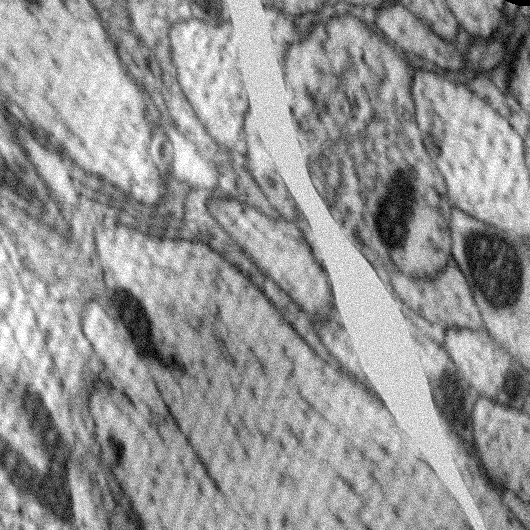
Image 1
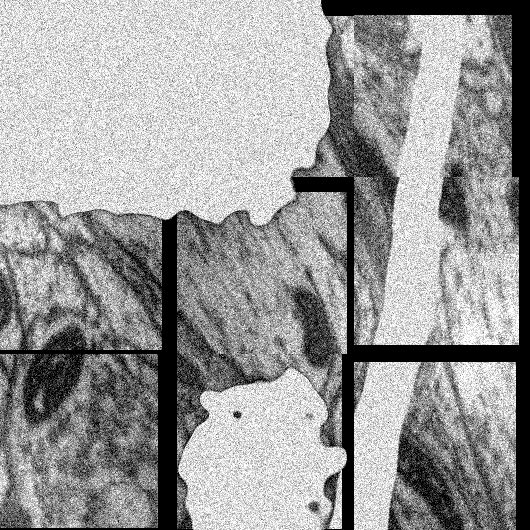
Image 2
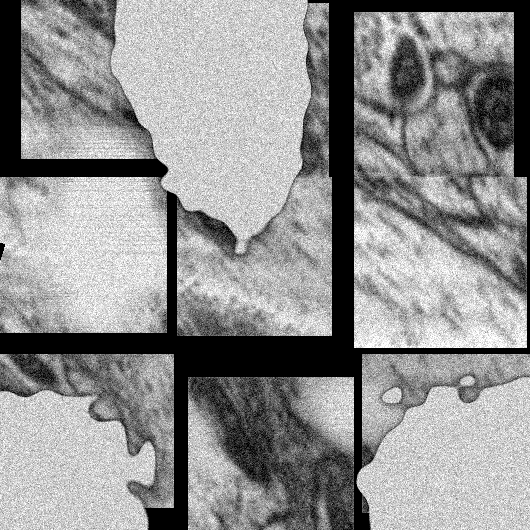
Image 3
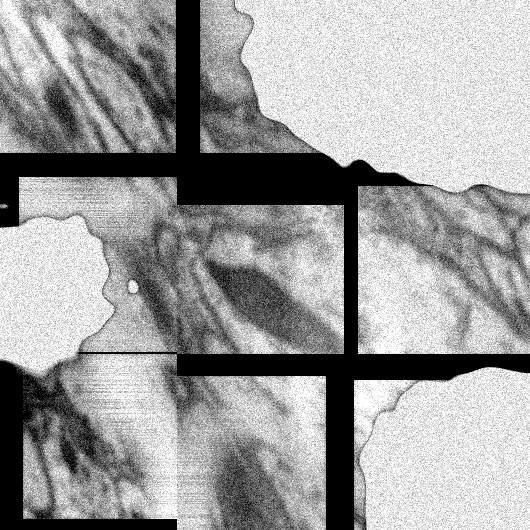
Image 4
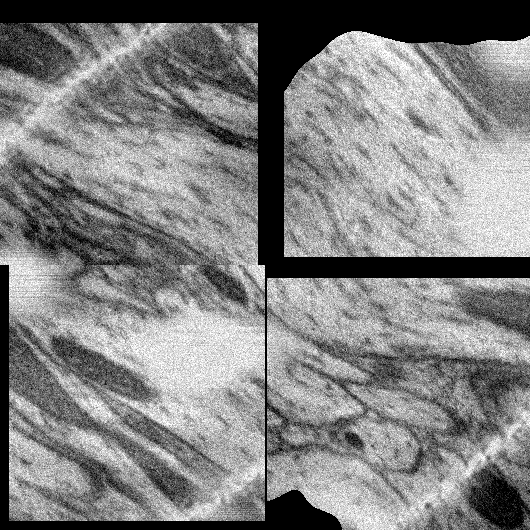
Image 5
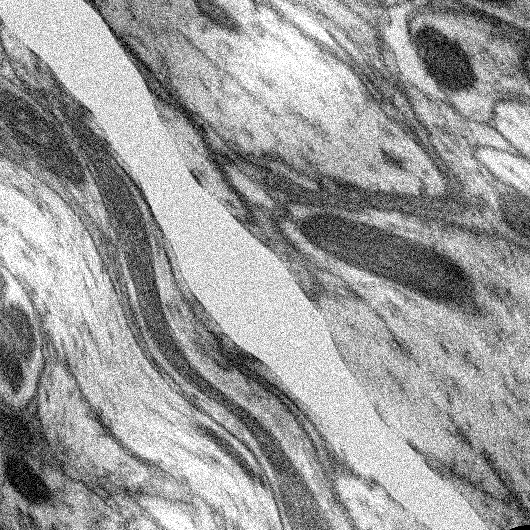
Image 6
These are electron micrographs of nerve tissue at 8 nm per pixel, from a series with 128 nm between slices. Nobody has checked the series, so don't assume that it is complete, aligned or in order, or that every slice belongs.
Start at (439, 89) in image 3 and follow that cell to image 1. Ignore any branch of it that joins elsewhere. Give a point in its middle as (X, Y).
(446, 300)

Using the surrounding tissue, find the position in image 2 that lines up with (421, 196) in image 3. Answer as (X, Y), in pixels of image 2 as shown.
(98, 253)

